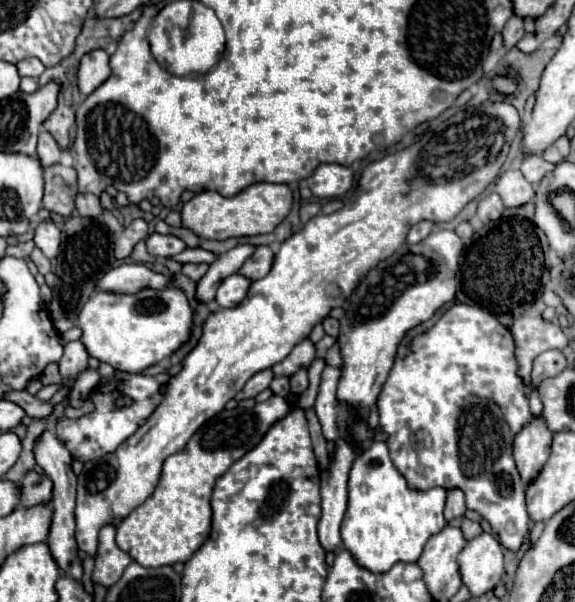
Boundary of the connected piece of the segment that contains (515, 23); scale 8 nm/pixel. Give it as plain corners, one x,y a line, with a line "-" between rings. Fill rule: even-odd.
510,17
508,23
502,29
502,41
504,41
504,49
512,49
522,37
524,37
524,21
520,17

